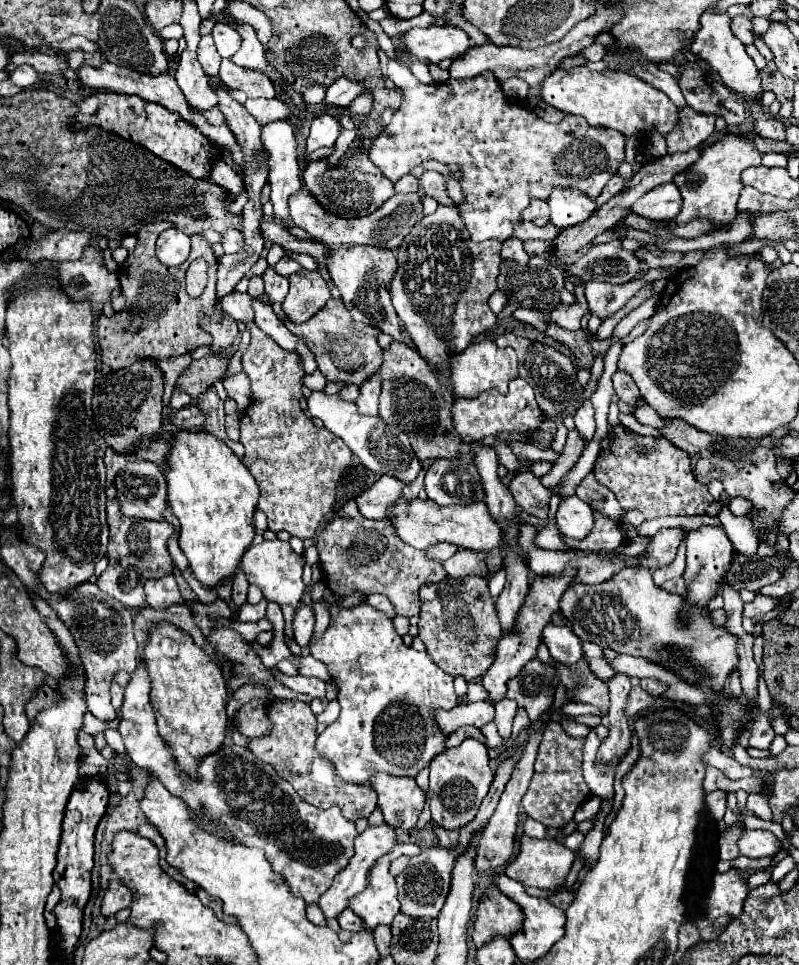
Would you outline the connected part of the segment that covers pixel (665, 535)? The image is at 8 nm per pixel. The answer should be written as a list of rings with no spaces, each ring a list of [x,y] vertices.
[[[682,528],[660,530],[656,536],[652,536],[648,550],[642,554],[644,568],[662,568],[670,564],[678,552],[678,546],[684,542],[684,538],[686,538],[686,532]]]

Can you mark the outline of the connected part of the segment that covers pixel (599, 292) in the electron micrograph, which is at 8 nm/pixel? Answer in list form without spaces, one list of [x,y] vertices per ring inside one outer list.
[[[676,266],[676,268],[650,268],[640,280],[634,280],[624,286],[614,286],[614,284],[602,284],[602,282],[586,282],[584,294],[588,300],[588,308],[592,314],[596,314],[600,320],[610,318],[616,314],[642,286],[648,284],[648,280],[658,280],[658,278],[668,278],[676,270],[688,268],[688,266]]]

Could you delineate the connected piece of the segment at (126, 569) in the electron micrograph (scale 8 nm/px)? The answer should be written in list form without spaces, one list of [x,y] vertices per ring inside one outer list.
[[[108,500],[106,504],[106,518],[110,526],[110,542],[106,556],[110,560],[110,566],[102,572],[102,576],[96,580],[98,588],[106,592],[108,596],[114,596],[128,608],[138,608],[146,604],[144,596],[144,584],[152,578],[164,578],[174,574],[174,560],[168,552],[168,538],[172,536],[172,526],[164,522],[152,522],[152,520],[138,520],[138,518],[126,518],[120,512],[120,500]]]

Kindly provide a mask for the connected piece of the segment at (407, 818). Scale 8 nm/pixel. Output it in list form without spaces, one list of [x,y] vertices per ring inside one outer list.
[[[376,774],[370,786],[378,792],[378,806],[382,808],[386,824],[402,830],[416,826],[426,804],[426,794],[414,778]]]

